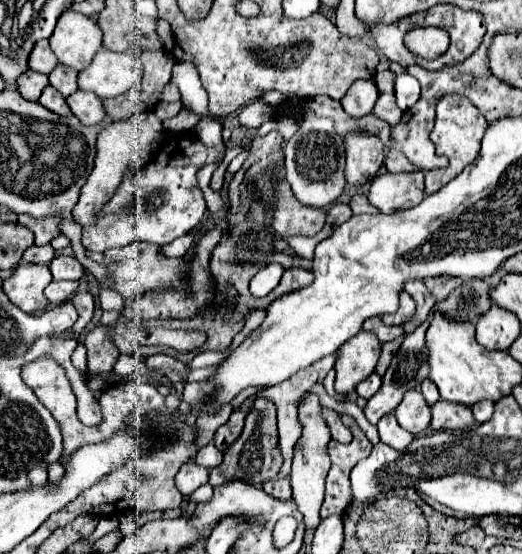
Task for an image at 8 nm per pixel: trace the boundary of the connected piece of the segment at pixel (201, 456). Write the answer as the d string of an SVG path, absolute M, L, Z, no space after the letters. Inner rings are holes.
M209 443L209 445L205 445L205 447L197 453L195 463L201 465L201 467L205 467L205 469L213 469L213 467L217 467L217 465L221 463L221 459L223 459L223 453L221 453L213 443Z

